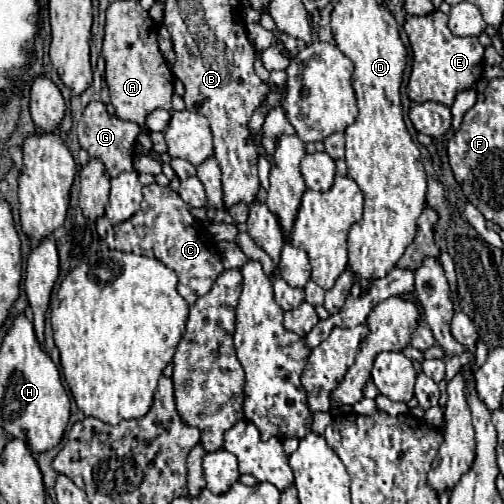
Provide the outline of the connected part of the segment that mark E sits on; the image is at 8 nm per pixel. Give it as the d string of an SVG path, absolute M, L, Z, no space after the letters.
M433 10L425 16L409 16L405 32L413 48L413 68L407 84L407 94L413 102L439 102L451 106L457 92L473 88L483 76L483 46L479 40L453 36L447 28L447 14Z

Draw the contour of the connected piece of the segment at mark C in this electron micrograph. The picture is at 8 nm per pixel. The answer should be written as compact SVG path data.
M149 184L143 188L141 210L127 222L113 226L113 230L107 234L105 240L107 240L107 246L113 250L155 256L163 264L167 264L171 270L175 270L179 276L177 292L189 304L193 304L199 296L205 296L211 290L215 276L223 272L219 250L215 242L211 242L209 232L189 214L189 206L183 204L179 194L159 184Z

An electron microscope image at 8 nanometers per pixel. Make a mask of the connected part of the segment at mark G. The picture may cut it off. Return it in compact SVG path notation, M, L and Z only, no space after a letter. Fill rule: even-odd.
M89 102L89 106L83 112L83 118L79 120L79 126L77 126L77 136L79 136L81 148L87 150L91 158L101 160L111 178L119 176L121 172L133 170L133 150L135 150L139 132L141 132L141 128L137 124L123 122L117 116L109 116L103 102Z

